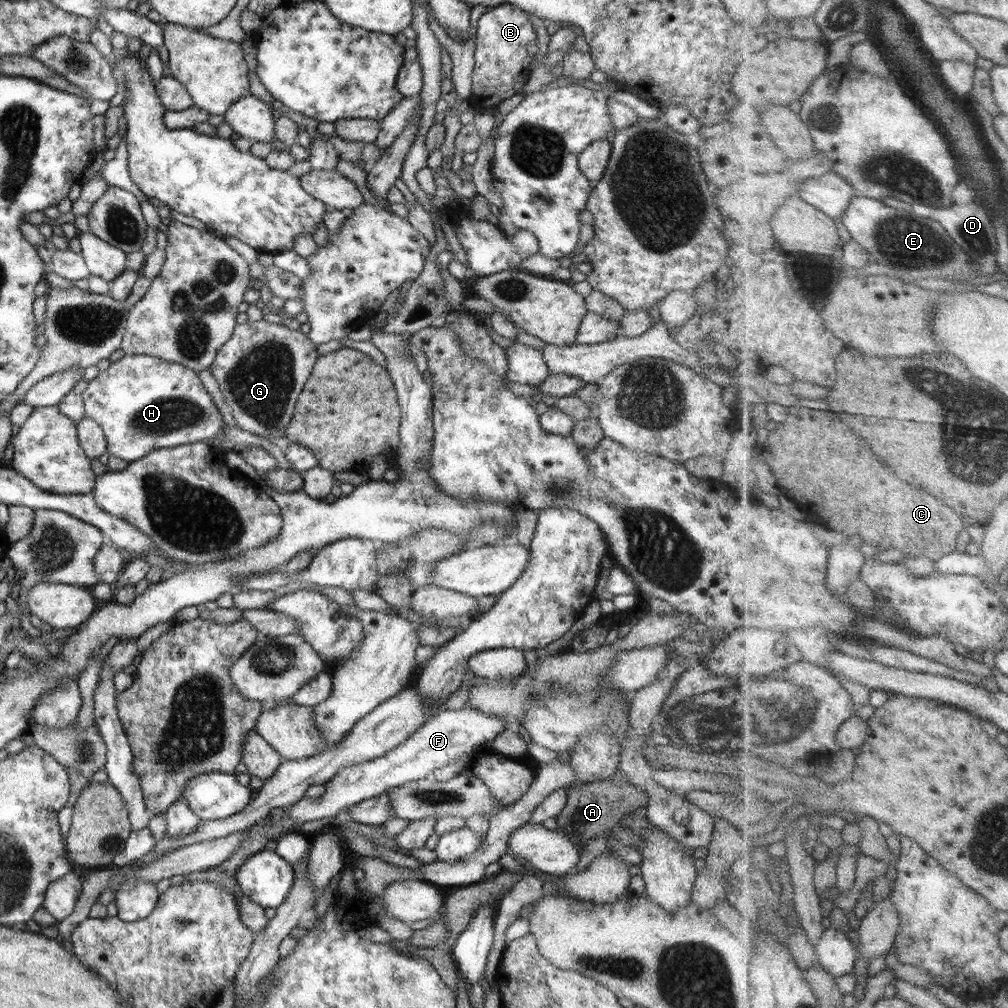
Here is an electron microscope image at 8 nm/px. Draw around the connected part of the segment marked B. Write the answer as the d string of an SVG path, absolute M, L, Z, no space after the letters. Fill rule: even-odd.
M506 2L482 14L476 28L473 83L467 100L475 109L496 108L503 100L523 93L527 70L538 53L536 28L527 12Z

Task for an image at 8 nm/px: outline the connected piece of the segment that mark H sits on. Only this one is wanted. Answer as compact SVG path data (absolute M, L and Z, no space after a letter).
M124 355L111 362L106 370L90 381L81 394L85 417L94 420L104 432L108 453L127 463L142 459L156 449L173 448L183 444L210 444L222 432L225 423L212 396L198 378L198 373L186 365L160 360L155 356Z

